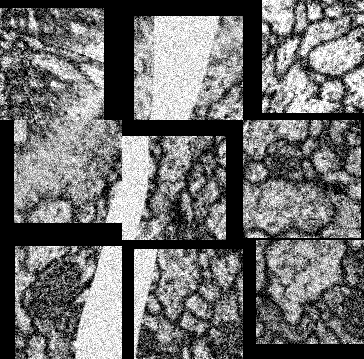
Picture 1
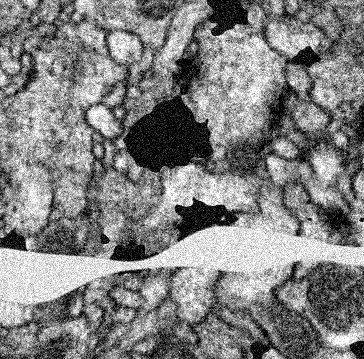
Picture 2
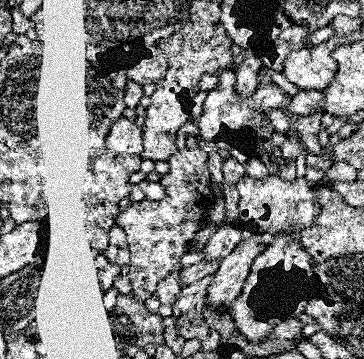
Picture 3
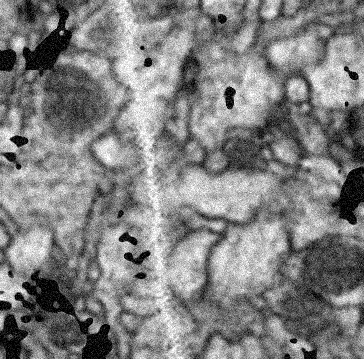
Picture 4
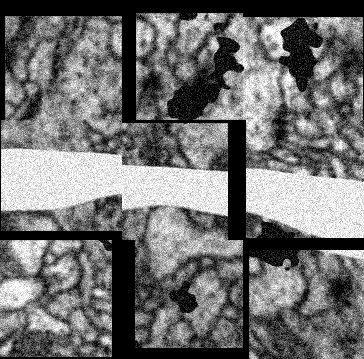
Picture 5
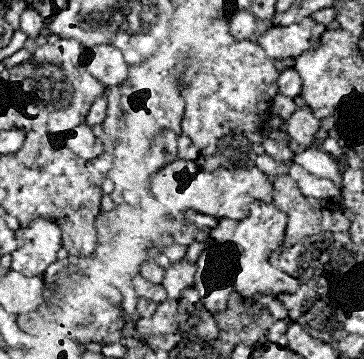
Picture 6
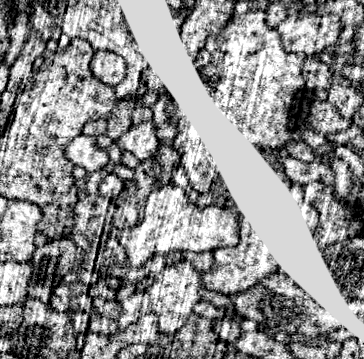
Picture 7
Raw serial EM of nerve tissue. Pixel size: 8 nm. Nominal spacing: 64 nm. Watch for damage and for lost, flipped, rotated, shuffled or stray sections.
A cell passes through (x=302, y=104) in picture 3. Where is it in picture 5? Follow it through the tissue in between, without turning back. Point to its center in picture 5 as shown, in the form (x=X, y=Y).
(x=295, y=94)

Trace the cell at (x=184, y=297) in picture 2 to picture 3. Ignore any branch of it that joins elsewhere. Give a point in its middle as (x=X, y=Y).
(x=233, y=271)

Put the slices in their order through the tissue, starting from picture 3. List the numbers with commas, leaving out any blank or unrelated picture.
3, 1, 4, 6, 2, 7, 5

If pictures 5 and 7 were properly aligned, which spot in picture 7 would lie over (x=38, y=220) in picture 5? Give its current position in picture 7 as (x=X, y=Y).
(x=17, y=202)

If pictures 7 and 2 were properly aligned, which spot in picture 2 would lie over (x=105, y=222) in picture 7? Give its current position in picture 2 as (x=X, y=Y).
(x=121, y=199)

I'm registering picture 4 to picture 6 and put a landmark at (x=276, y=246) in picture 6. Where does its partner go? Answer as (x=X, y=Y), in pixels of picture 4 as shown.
(x=282, y=251)

